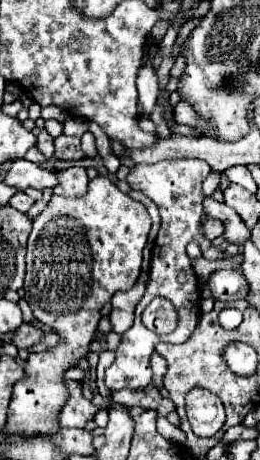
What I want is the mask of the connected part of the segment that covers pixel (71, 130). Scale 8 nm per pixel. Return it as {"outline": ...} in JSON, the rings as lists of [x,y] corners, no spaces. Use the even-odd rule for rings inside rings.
{"outline":[[[68,117],[63,123],[63,134],[67,136],[82,137],[84,132],[88,131],[88,122],[82,118]]]}

